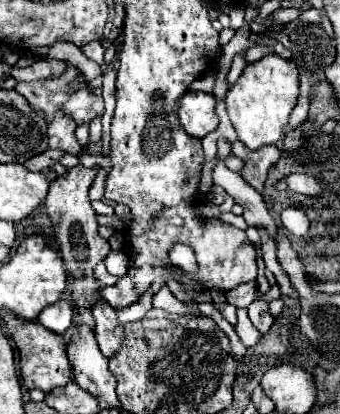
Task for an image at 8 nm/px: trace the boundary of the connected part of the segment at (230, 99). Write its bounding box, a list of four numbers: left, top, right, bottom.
[226,55,300,151]

